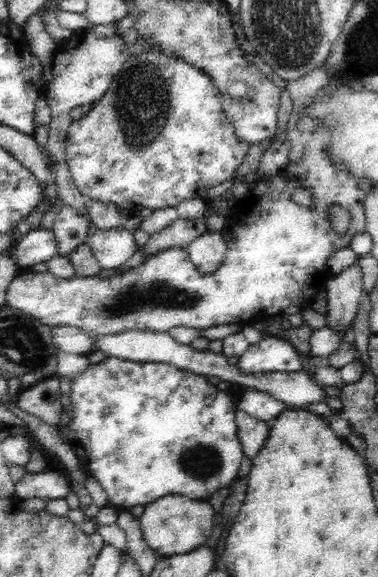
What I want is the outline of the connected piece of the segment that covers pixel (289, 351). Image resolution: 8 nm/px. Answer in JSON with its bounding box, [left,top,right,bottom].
[236,336,303,374]

